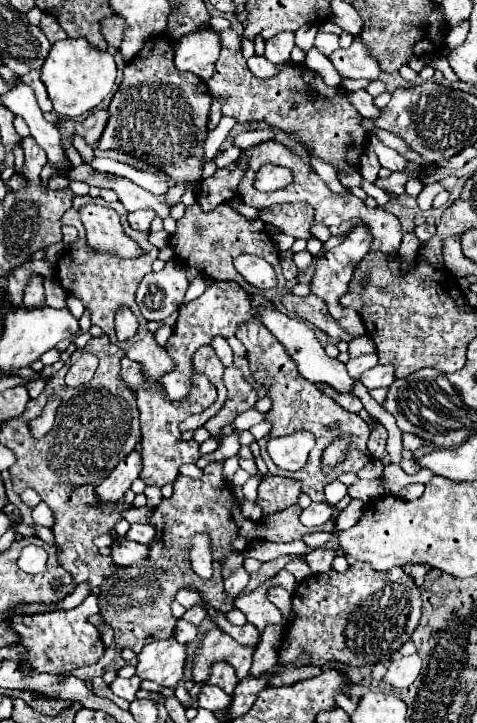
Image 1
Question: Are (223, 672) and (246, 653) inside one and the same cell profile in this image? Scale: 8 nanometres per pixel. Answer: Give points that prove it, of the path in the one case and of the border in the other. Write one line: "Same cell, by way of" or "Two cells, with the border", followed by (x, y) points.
Two cells, with the border (204, 682), (209, 676), (211, 665), (221, 661), (229, 663), (229, 665), (235, 668), (238, 680)

